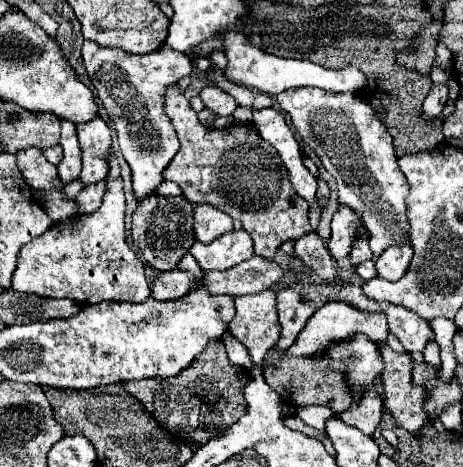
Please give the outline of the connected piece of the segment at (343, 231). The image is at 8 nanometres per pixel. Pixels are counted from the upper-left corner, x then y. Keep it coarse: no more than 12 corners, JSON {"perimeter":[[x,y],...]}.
{"perimeter":[[340,205],[332,217],[330,255],[344,259],[352,251],[362,215]]}

